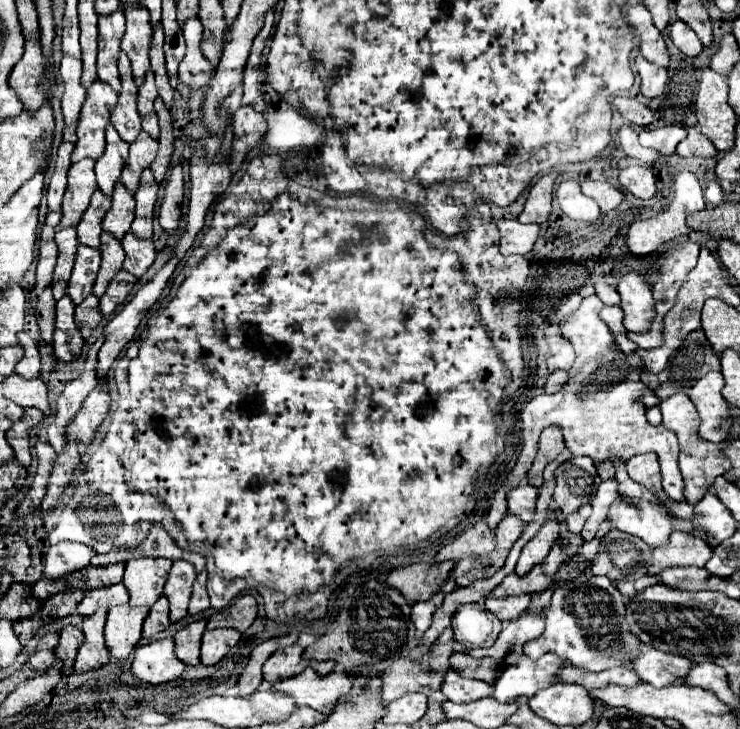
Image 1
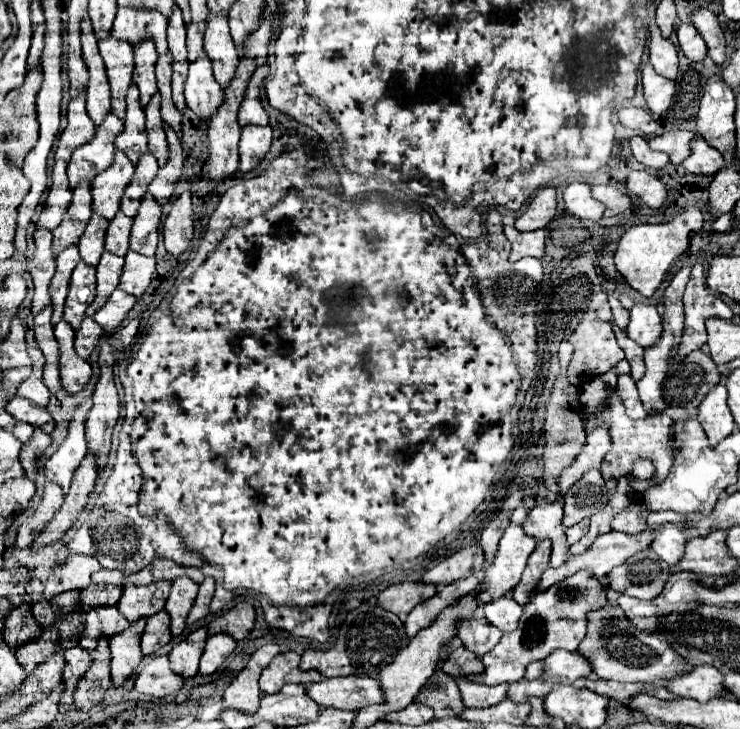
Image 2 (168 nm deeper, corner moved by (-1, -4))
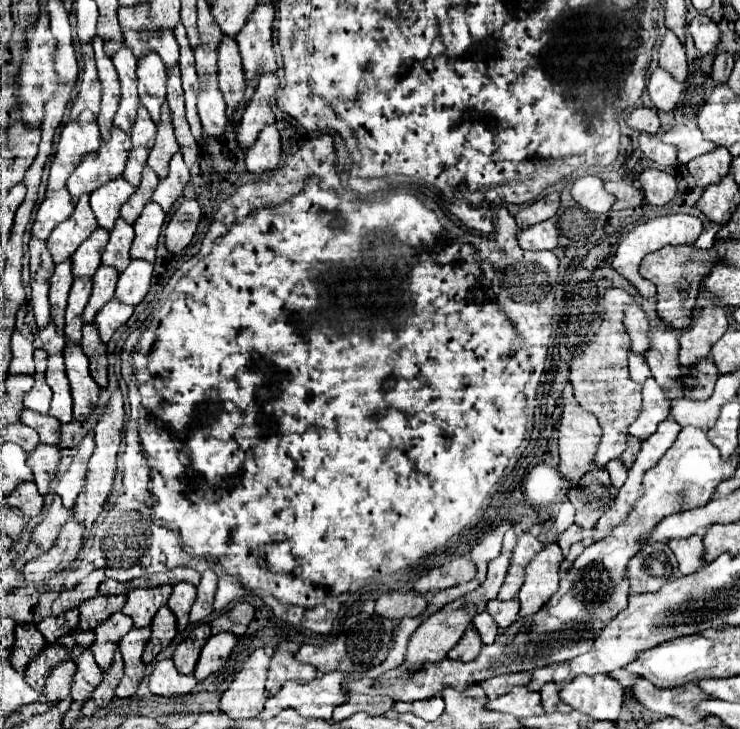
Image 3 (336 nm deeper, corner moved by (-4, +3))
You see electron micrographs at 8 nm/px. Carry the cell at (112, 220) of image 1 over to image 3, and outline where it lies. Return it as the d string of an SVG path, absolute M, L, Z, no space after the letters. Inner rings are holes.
M119 217L111 231L109 243L103 251L103 265L111 265L117 271L123 271L131 261L129 257L131 243L133 243L133 225L127 223L123 217Z

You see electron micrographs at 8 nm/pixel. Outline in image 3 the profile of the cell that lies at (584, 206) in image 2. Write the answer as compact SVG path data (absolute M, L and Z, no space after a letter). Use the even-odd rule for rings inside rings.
M585 175L575 179L571 187L573 199L591 213L605 213L615 203L613 195L603 189L603 181L595 175Z

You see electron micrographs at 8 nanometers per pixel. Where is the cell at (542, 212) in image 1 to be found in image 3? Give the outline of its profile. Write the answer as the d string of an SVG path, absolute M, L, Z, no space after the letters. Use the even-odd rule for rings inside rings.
M553 191L537 201L533 201L531 205L527 205L525 209L521 209L517 215L515 215L515 221L519 227L531 227L535 223L541 223L541 221L547 221L551 219L559 209L559 193Z

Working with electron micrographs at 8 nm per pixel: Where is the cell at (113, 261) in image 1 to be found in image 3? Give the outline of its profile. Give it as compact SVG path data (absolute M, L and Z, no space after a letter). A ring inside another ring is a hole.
M101 265L97 269L97 273L93 275L93 293L83 311L83 323L91 323L95 319L95 313L115 295L117 277L119 277L119 271L115 271L115 267Z

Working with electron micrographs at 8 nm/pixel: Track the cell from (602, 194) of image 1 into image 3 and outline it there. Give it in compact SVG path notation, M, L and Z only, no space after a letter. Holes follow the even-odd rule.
M607 181L605 183L605 191L609 191L611 195L615 195L615 203L613 203L613 211L619 211L619 209L627 209L627 207L637 207L643 203L643 191L629 185L629 183L623 183L623 181Z

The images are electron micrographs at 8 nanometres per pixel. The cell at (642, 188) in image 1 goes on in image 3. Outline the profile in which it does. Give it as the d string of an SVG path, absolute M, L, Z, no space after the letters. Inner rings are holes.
M645 169L639 175L639 183L645 191L645 201L651 205L665 205L677 193L675 177L659 169Z

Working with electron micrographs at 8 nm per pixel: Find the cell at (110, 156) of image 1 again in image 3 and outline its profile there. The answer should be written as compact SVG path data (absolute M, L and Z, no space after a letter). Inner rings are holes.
M123 175L95 189L91 195L91 209L97 217L97 223L107 231L111 231L115 219L119 217L119 207L133 195L133 191L135 187Z

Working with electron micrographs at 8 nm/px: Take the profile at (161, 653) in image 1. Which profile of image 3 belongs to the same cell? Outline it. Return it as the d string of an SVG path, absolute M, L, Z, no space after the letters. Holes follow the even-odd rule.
M171 659L157 661L153 673L149 675L151 693L161 695L161 697L175 697L175 695L191 693L195 685L197 685L197 679L193 675L177 673Z

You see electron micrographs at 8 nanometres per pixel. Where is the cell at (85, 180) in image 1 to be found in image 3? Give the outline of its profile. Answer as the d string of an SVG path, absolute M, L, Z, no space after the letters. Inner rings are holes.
M85 193L79 197L73 215L67 221L59 223L47 239L53 261L61 263L65 261L65 257L71 257L81 241L85 241L93 233L93 227L97 227L97 221L89 207L89 195Z

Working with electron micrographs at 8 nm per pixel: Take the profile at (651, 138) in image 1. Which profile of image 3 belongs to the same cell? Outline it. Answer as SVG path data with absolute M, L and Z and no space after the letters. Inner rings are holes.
M685 125L673 127L671 131L663 133L661 139L663 139L663 143L671 143L677 147L679 163L687 163L689 159L715 149L713 143L703 139L703 135L697 127L685 127Z

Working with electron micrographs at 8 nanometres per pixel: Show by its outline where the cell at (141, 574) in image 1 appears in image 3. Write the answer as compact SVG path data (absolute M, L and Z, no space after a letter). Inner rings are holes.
M171 585L153 587L153 589L135 589L127 595L127 601L121 611L129 615L137 627L149 625L157 609L167 603L171 589L173 589Z

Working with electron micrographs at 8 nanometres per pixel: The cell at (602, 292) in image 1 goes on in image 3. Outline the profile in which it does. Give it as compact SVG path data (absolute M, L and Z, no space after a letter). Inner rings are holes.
M635 303L625 305L625 317L623 317L623 327L631 337L631 349L637 351L639 355L643 355L645 347L649 347L649 319L643 313L643 309Z

